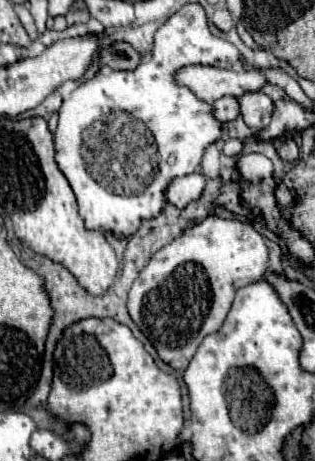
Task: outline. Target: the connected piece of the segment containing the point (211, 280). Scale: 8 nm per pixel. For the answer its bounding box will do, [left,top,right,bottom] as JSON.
[128,216,268,370]

